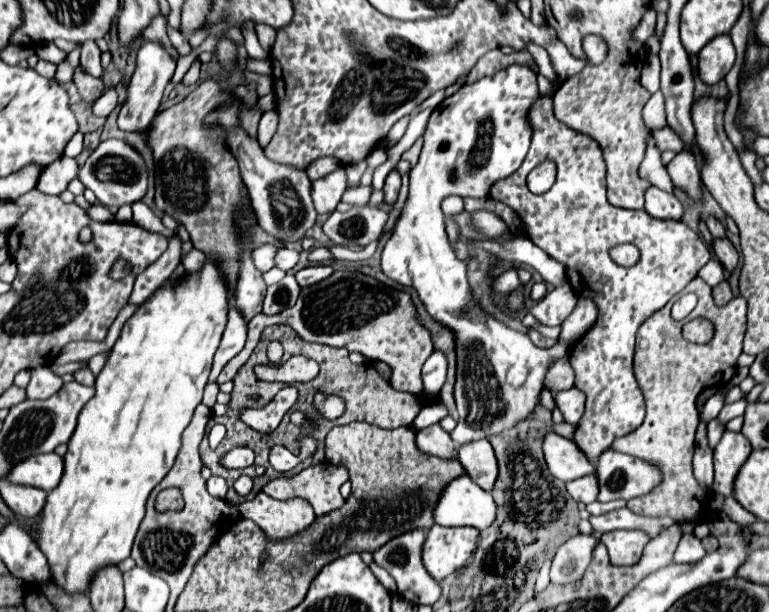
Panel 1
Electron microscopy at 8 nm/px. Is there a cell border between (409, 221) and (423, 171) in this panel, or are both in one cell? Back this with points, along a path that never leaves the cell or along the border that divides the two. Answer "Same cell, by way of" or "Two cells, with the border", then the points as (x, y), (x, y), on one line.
Same cell, by way of (421, 195)

